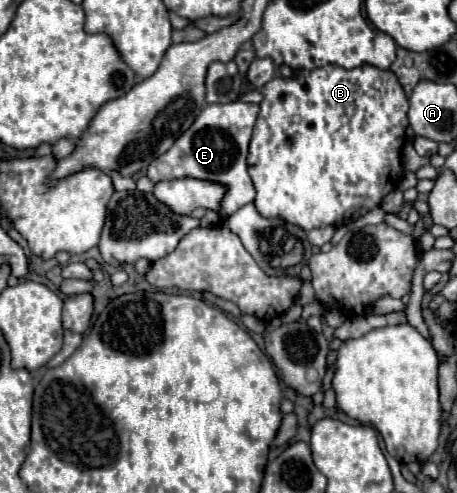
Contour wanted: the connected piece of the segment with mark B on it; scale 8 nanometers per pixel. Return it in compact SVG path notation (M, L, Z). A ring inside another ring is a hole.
M326 64L326 66L314 68L314 70L298 68L298 70L294 70L294 76L290 76L290 78L284 78L284 76L272 78L268 84L264 84L264 88L260 88L260 94L262 94L262 102L260 102L260 114L258 114L258 122L254 126L252 142L250 142L248 172L250 172L250 178L256 188L254 204L264 218L284 218L286 222L292 222L306 232L312 228L342 226L342 224L350 224L350 222L358 220L372 208L380 206L384 196L396 188L394 170L402 170L402 146L404 146L406 128L408 128L408 118L406 118L408 100L406 100L402 84L398 82L398 78L392 70L382 70L382 68L376 68L370 64L362 64L352 70L346 70L336 64Z

